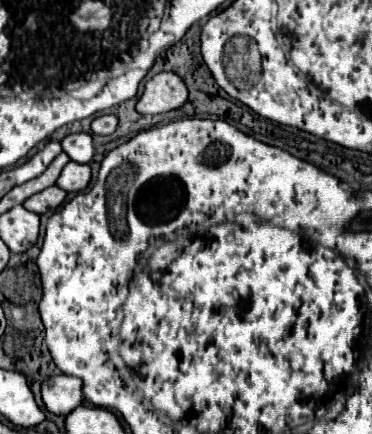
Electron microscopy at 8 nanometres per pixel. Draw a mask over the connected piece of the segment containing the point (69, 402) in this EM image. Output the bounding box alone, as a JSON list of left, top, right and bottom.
[42,376,84,414]

